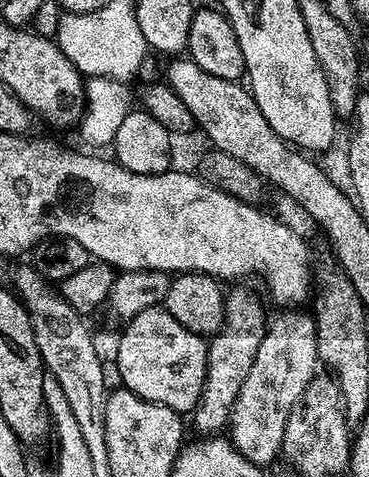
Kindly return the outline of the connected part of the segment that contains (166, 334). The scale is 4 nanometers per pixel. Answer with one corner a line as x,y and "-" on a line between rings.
163,307
140,311
124,327
126,330
118,341
118,373
124,388
140,399
172,408
181,415
193,414
205,383
207,342
204,337
182,326

